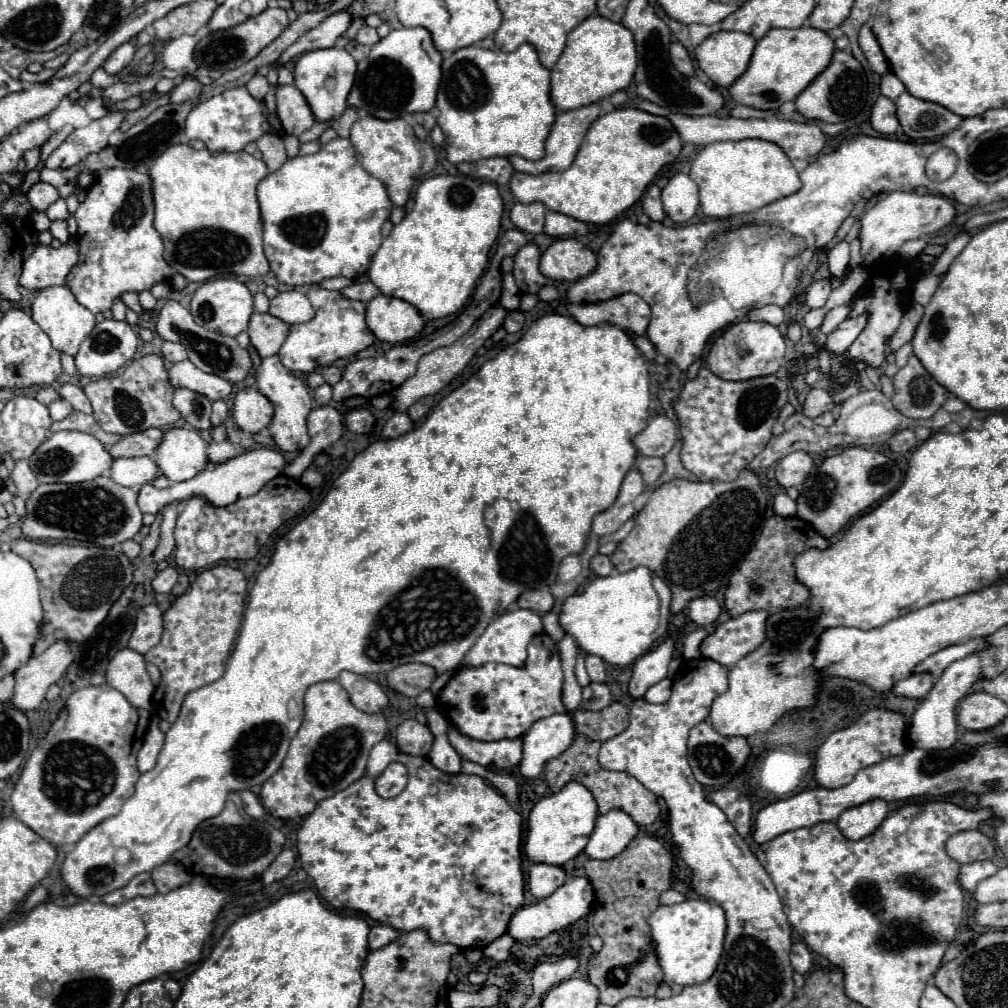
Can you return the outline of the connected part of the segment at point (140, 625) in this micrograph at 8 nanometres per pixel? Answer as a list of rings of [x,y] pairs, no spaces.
[[[146,605],[138,611],[136,627],[130,637],[128,647],[140,651],[142,655],[160,643],[162,637],[162,609],[158,605]]]

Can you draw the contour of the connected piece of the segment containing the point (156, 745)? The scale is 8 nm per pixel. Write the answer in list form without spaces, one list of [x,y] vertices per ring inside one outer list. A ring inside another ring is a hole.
[[[154,717],[150,721],[150,727],[148,727],[148,733],[146,733],[146,739],[144,739],[144,745],[142,749],[138,751],[138,771],[140,773],[146,773],[150,771],[154,765],[156,765],[156,757],[160,753],[160,747],[164,743],[164,733],[158,729],[158,719]]]

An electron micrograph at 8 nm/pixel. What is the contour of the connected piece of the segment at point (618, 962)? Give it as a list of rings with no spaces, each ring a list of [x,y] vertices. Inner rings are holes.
[[[636,837],[620,855],[600,861],[586,859],[584,871],[596,895],[592,925],[604,941],[602,951],[588,961],[588,979],[600,989],[600,1003],[618,1005],[626,997],[650,997],[664,981],[658,965],[648,917],[660,907],[660,893],[672,887],[672,853],[654,837]]]

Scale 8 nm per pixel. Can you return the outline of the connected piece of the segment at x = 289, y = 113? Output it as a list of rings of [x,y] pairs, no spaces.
[[[280,85],[276,91],[276,115],[288,135],[300,135],[310,129],[316,119],[306,97],[298,91],[296,85]]]

